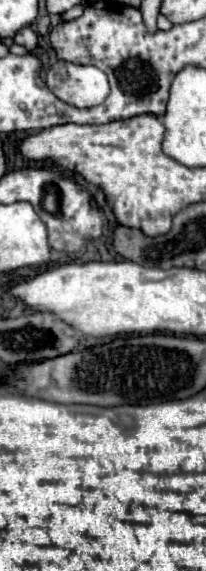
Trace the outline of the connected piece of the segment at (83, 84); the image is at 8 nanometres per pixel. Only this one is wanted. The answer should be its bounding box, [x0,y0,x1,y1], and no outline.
[46,60,108,108]

